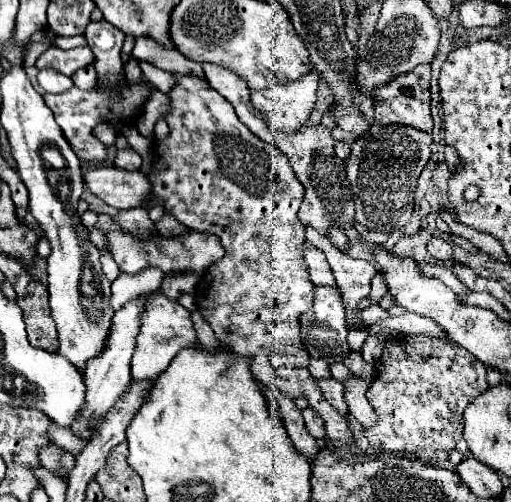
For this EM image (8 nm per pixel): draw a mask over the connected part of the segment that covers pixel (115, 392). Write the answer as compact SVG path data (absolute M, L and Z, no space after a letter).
M138 297L138 299L128 301L120 311L116 311L106 351L102 351L100 357L96 357L96 359L92 359L88 363L88 369L86 369L86 387L88 387L86 389L86 403L84 403L84 407L82 407L78 418L70 426L76 436L83 439L90 439L92 434L89 429L89 421L104 417L106 411L108 411L108 407L112 407L116 403L116 399L130 385L130 381L132 381L130 359L132 359L132 353L134 353L134 347L136 347L136 337L140 333L144 305L146 305L146 299Z

